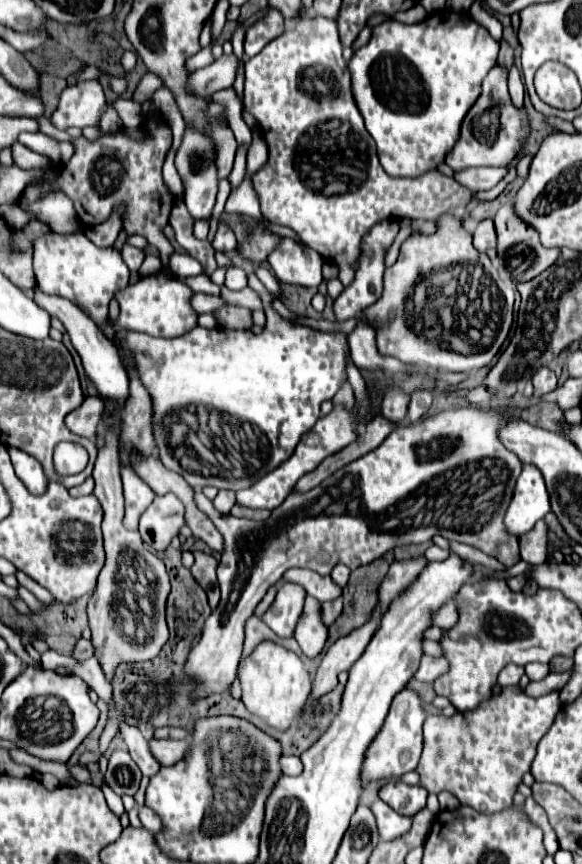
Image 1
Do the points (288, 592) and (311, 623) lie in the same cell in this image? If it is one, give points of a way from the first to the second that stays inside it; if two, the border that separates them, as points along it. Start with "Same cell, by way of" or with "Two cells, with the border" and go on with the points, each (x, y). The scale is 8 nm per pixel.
Two cells, with the border (293, 640), (297, 624), (299, 623), (300, 617), (302, 617), (304, 599), (306, 594)

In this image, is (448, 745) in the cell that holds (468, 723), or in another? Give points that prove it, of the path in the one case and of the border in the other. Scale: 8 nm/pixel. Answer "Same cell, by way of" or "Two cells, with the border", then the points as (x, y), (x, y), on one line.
Same cell, by way of (454, 733)

